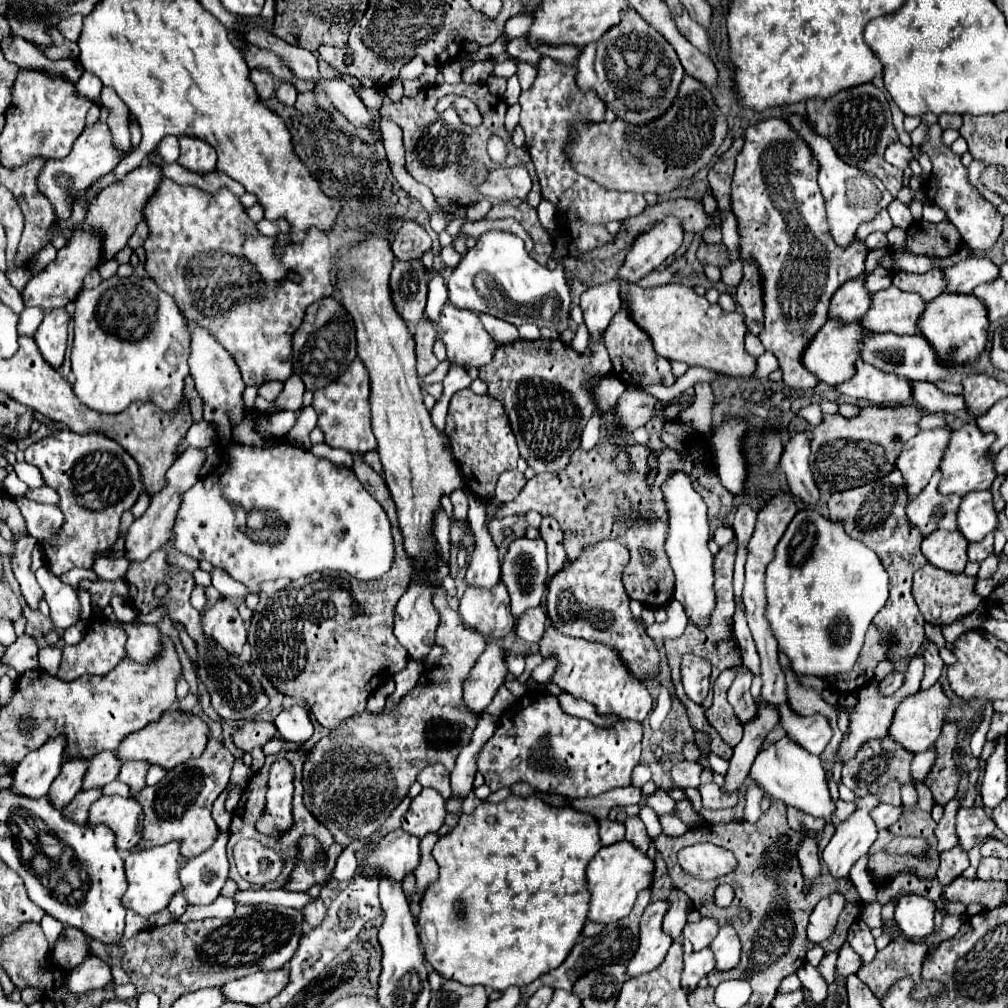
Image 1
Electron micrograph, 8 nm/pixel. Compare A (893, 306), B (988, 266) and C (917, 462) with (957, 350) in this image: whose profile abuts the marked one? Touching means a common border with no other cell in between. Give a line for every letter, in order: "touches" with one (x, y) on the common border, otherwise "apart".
A: touches (920, 317)
B: touches (958, 293)
C: apart

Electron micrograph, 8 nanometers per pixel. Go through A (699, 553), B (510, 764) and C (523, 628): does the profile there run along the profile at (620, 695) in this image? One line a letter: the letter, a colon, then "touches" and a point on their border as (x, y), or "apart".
A: apart
B: touches (633, 720)
C: touches (543, 633)

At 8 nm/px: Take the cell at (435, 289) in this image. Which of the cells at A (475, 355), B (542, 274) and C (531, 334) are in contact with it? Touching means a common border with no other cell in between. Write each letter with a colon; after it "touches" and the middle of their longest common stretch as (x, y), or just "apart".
A: touches (440, 313)
B: touches (447, 293)
C: apart

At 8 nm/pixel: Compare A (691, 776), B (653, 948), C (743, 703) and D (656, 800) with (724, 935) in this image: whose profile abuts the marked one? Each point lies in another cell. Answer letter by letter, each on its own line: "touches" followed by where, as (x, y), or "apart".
A: apart
B: apart
C: apart
D: apart

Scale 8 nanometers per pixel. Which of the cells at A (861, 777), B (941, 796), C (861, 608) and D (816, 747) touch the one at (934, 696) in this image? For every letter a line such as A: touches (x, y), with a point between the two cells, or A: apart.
A: touches (900, 745)
B: touches (940, 733)
C: apart
D: apart

